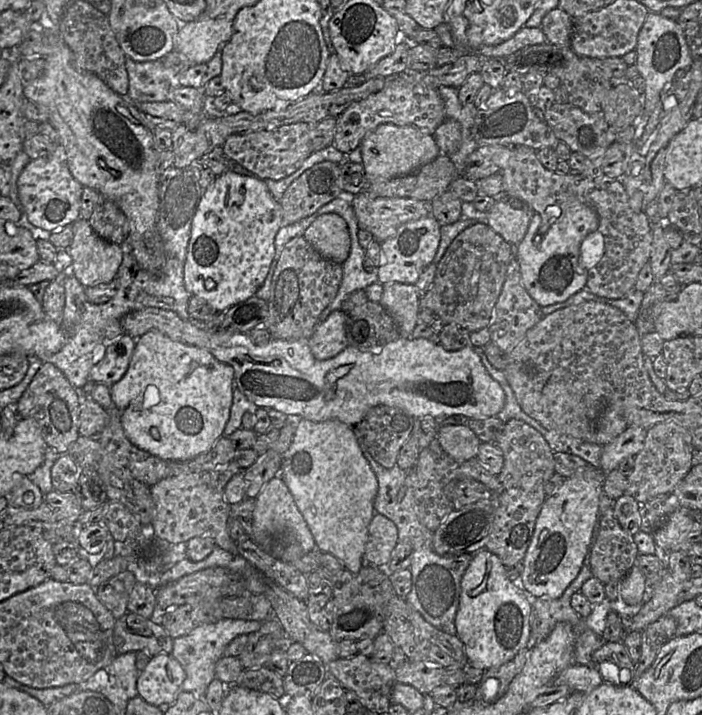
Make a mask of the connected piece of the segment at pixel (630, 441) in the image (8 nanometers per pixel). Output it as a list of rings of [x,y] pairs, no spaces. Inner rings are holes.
[[[630,426],[613,441],[602,446],[601,469],[608,473],[617,469],[620,462],[634,457],[644,446],[647,429]]]

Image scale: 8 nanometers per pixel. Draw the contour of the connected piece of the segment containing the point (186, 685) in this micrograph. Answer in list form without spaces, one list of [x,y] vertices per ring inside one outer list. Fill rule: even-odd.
[[[219,619],[214,623],[200,625],[187,635],[173,639],[171,654],[186,673],[181,690],[193,693],[196,696],[204,696],[208,685],[216,678],[215,666],[218,660],[224,656],[226,647],[239,635],[257,632],[261,624],[262,622],[252,620]]]

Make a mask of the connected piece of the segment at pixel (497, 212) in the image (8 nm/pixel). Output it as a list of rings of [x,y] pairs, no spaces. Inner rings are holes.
[[[499,199],[487,213],[487,225],[506,242],[517,246],[525,237],[534,215],[522,209],[515,209],[506,200]]]

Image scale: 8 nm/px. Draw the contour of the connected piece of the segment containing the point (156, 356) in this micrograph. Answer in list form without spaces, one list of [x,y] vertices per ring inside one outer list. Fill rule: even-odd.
[[[151,329],[136,339],[125,375],[110,386],[111,399],[120,411],[126,437],[136,447],[163,460],[188,461],[211,449],[224,435],[234,389],[234,369],[217,360],[207,349],[172,340]]]

